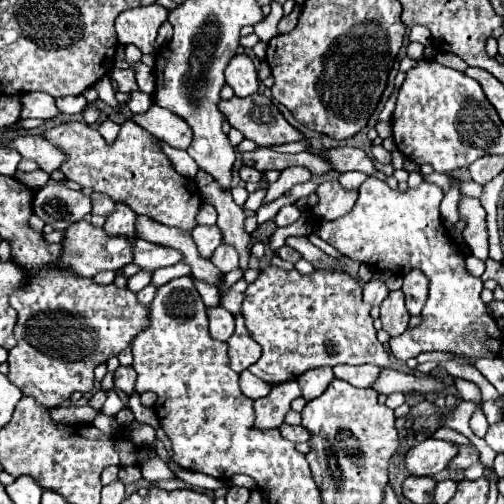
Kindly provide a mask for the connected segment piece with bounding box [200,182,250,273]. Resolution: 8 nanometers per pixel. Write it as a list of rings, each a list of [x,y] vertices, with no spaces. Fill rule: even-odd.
[[[216,182],[200,188],[202,202],[212,204],[218,212],[218,222],[216,226],[222,232],[222,240],[228,242],[230,246],[238,248],[240,254],[239,265],[243,273],[249,268],[250,253],[248,244],[250,244],[250,234],[246,234],[244,230],[244,220],[246,214],[242,212],[242,208],[238,204],[234,204],[230,192],[224,192]]]

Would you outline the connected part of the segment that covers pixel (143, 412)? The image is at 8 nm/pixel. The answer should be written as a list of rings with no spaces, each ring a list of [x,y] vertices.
[[[137,392],[129,396],[128,408],[132,410],[135,419],[140,423],[149,424],[155,431],[159,426],[159,420],[152,408],[144,407],[140,402],[140,397]]]

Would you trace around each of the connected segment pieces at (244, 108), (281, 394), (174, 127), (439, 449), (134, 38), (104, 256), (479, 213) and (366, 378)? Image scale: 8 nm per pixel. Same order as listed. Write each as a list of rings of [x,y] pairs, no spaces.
[[[252,94],[248,98],[230,98],[228,102],[220,102],[220,108],[222,108],[222,114],[224,118],[230,122],[230,126],[238,128],[244,138],[248,140],[254,140],[258,146],[278,146],[278,144],[288,144],[288,142],[300,142],[304,140],[302,132],[296,130],[282,114],[280,110],[272,104],[270,98],[266,98],[264,94]]]
[[[290,380],[286,384],[276,384],[272,386],[270,394],[264,398],[258,398],[254,402],[256,410],[256,428],[260,430],[272,430],[278,428],[284,422],[286,412],[290,410],[290,402],[298,398],[300,386],[296,380]]]
[[[156,104],[150,106],[144,114],[132,114],[132,120],[150,134],[154,134],[158,140],[170,144],[172,148],[186,150],[192,142],[192,132],[188,124],[182,118],[174,116],[170,110]]]
[[[428,438],[406,452],[404,464],[412,476],[434,476],[446,468],[454,452],[454,444]]]
[[[158,4],[124,10],[116,18],[116,32],[120,44],[136,44],[144,54],[156,52],[156,32],[168,18],[166,8]]]
[[[80,220],[76,224],[70,224],[64,230],[64,240],[60,242],[62,260],[58,264],[62,268],[74,272],[80,278],[94,278],[102,270],[118,270],[118,268],[130,264],[132,244],[134,242],[130,242],[122,236],[118,236],[118,238],[116,236],[106,236],[106,232],[102,228],[94,228],[90,222]]]
[[[460,196],[458,202],[458,216],[466,222],[466,228],[462,232],[464,242],[472,250],[476,258],[486,260],[488,256],[488,230],[486,230],[486,212],[478,198]]]
[[[338,364],[334,366],[334,376],[340,380],[346,380],[348,384],[356,388],[370,388],[370,384],[376,380],[380,368],[374,364],[362,364],[362,366],[350,366],[350,364]]]

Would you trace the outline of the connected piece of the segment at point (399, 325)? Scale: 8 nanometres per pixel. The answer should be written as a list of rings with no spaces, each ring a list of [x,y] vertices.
[[[402,290],[390,292],[388,298],[380,304],[380,320],[382,320],[382,328],[390,336],[398,336],[408,328],[410,314],[406,312],[404,292]]]

